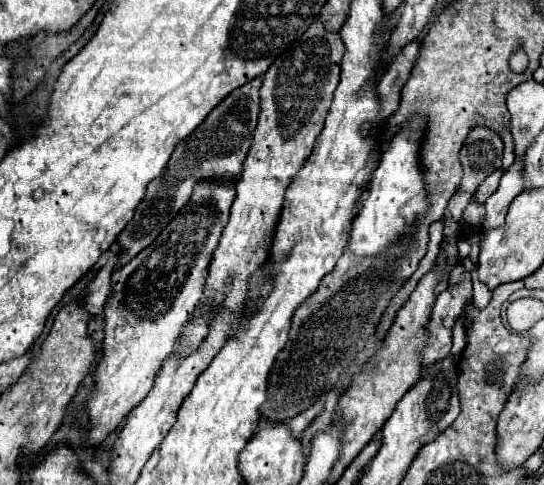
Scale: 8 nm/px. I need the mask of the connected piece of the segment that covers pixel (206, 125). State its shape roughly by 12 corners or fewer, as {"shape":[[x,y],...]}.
{"shape":[[262,81],[232,91],[174,149],[118,237],[122,265],[160,235],[198,179],[238,175]]}

